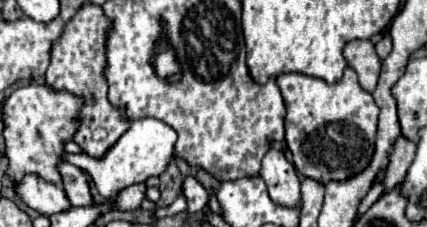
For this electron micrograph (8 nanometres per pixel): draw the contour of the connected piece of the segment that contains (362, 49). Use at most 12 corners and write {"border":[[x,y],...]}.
{"border":[[351,40],[343,48],[361,88],[373,92],[381,60],[373,42]]}

